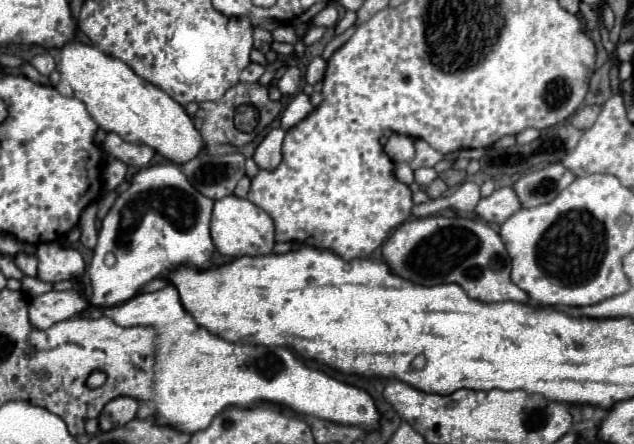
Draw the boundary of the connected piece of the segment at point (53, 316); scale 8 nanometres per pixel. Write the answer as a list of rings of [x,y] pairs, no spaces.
[[[47,292],[29,302],[29,320],[35,328],[47,330],[59,320],[69,320],[87,308],[87,300],[77,292]]]

